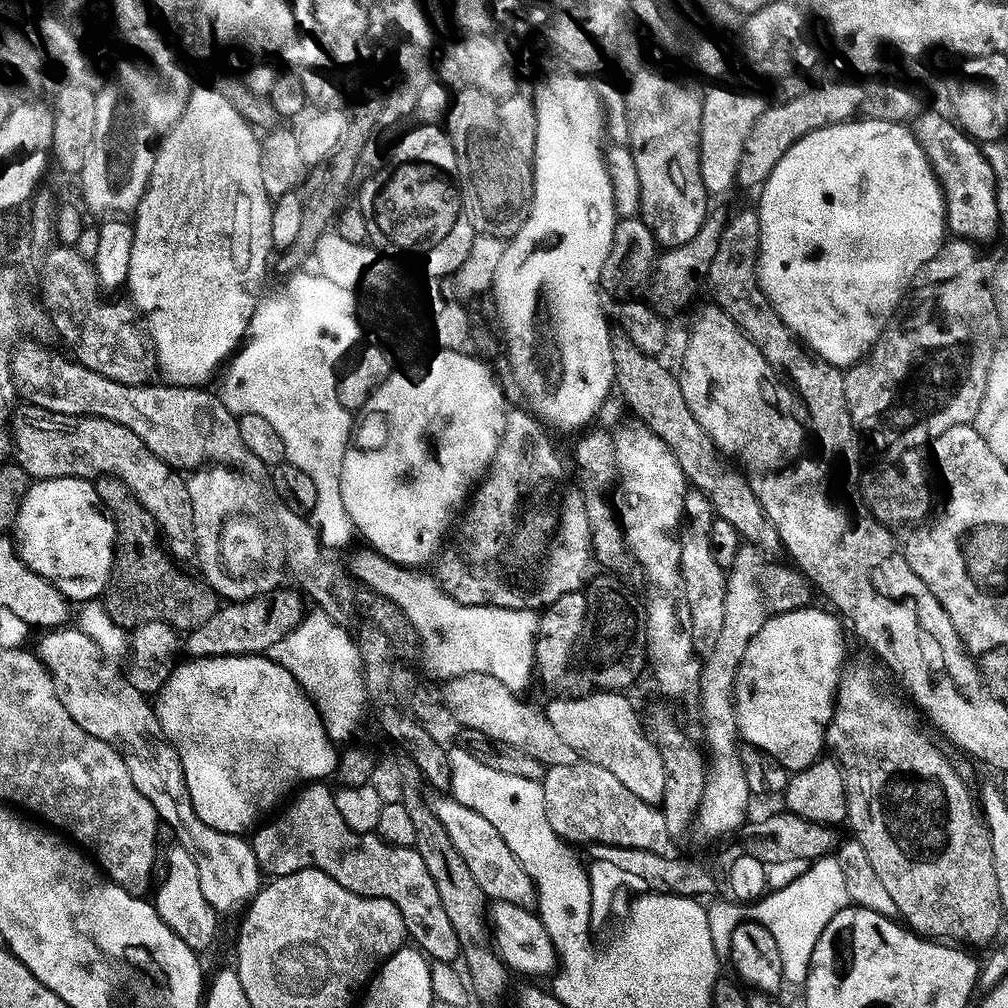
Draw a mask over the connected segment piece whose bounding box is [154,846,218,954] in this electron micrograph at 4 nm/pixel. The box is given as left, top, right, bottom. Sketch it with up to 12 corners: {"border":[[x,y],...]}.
{"border":[[182,846],[154,903],[162,922],[203,954],[217,943],[218,914]]}

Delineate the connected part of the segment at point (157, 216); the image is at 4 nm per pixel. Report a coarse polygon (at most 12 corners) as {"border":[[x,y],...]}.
{"border":[[197,87],[134,210],[169,385],[237,355],[268,272],[257,129]]}

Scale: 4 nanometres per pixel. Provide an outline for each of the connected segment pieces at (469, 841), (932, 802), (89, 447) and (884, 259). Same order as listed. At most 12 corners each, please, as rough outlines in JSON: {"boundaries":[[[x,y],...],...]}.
{"boundaries":[[[436,794],[432,813],[489,901],[538,889],[486,818]],[[880,664],[826,733],[847,827],[903,923],[1006,920],[957,765]],[[20,406],[15,463],[33,481],[124,481],[197,559],[188,481],[126,426]],[[903,124],[802,138],[763,181],[760,281],[859,364],[946,243]]]}

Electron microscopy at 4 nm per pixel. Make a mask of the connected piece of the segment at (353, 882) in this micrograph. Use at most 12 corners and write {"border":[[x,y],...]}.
{"border":[[313,782],[250,843],[267,875],[317,868],[384,900],[388,844]]}

